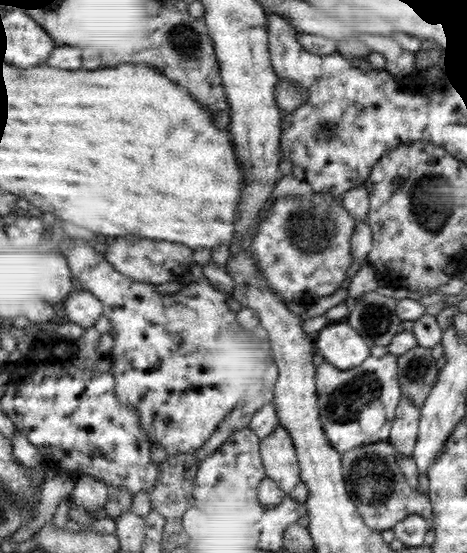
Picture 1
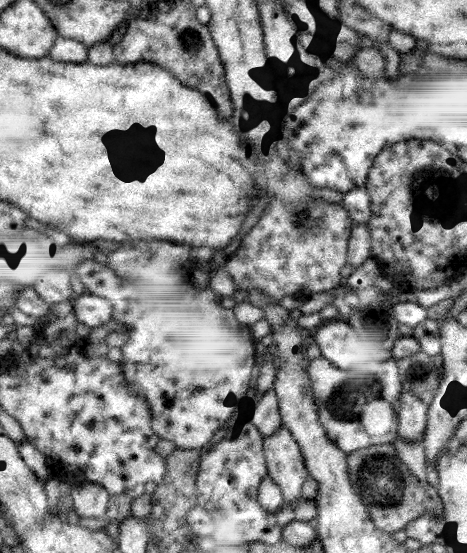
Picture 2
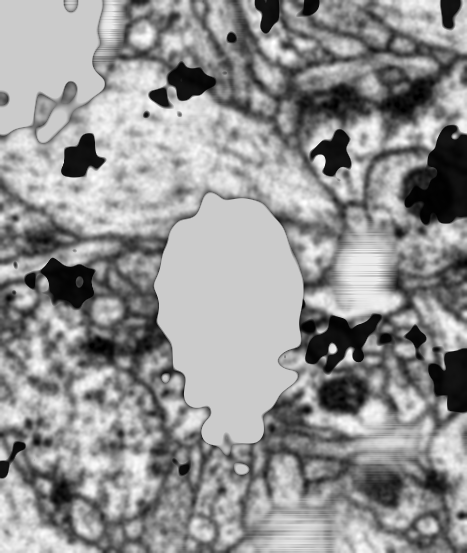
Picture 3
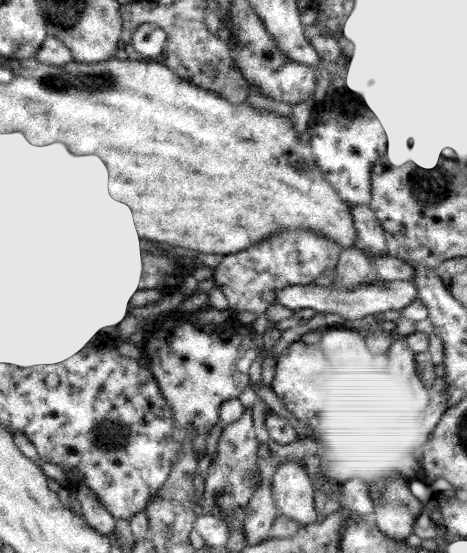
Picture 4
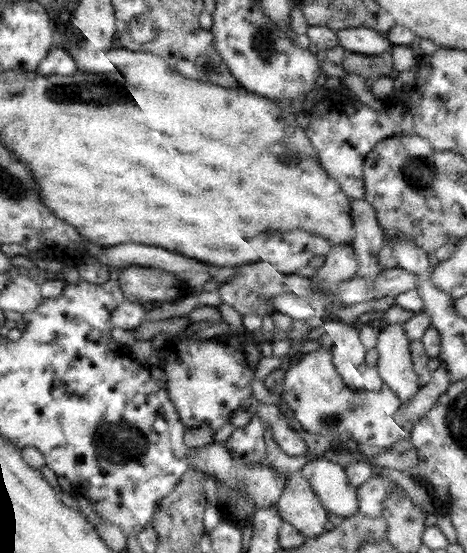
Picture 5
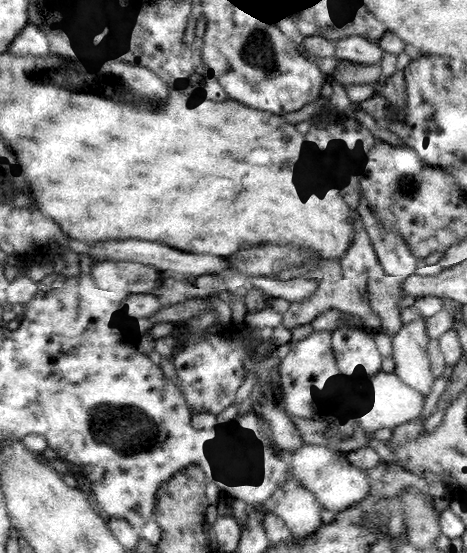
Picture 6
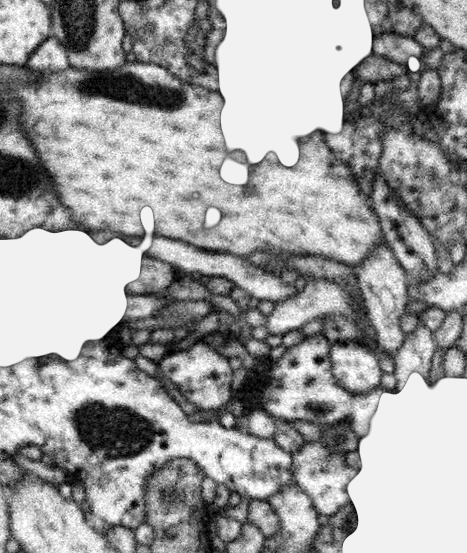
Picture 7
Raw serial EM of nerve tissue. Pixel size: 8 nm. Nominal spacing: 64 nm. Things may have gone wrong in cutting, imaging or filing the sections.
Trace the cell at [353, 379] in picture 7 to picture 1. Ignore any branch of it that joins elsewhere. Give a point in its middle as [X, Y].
[338, 342]

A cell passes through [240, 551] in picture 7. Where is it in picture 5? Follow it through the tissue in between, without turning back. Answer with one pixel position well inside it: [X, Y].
[266, 523]

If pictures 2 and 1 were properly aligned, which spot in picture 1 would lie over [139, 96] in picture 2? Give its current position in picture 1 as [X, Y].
[132, 96]

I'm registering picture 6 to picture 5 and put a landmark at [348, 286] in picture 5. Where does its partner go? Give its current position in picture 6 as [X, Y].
[364, 291]

